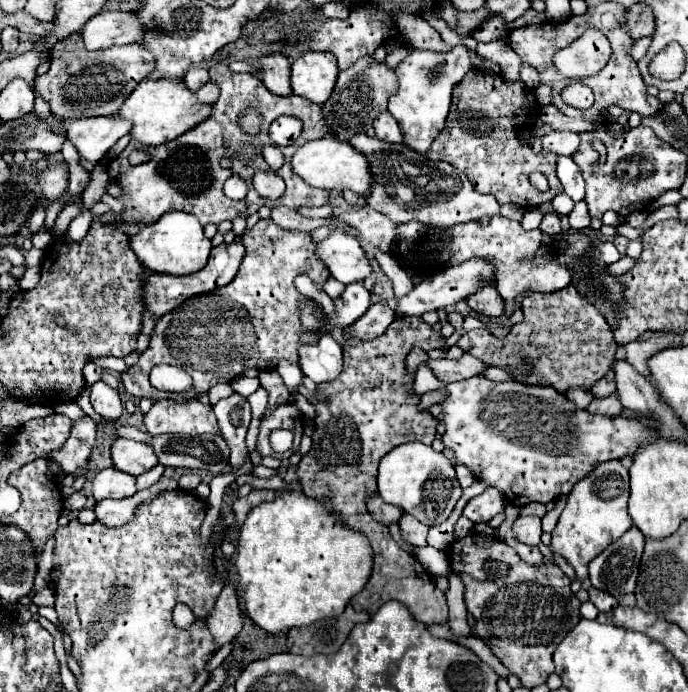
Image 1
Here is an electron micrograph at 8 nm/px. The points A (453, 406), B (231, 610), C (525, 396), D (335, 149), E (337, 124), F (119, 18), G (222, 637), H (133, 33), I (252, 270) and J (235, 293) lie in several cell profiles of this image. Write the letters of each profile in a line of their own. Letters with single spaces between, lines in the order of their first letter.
A C
B G
D
E
F H
I J

